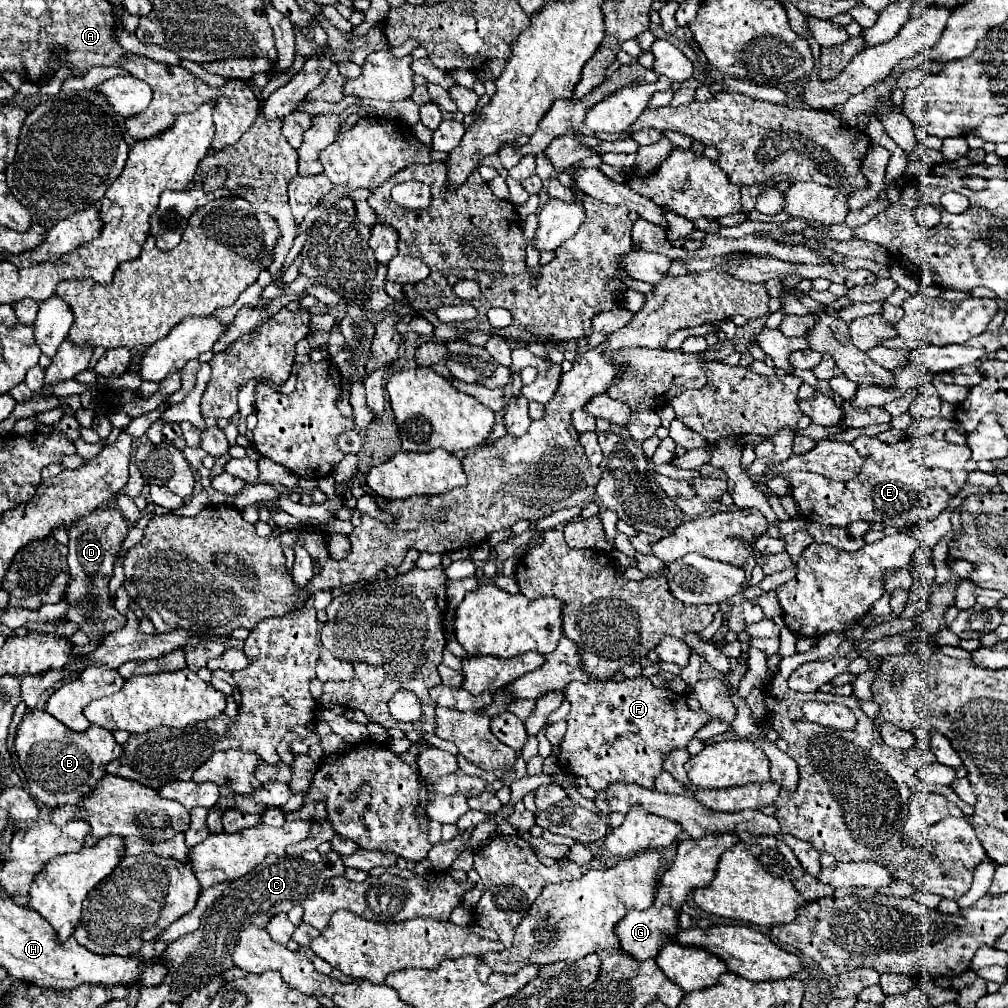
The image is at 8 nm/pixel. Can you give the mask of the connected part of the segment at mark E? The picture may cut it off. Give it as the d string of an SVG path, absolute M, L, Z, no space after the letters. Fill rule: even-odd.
M858 435L850 445L864 459L862 471L852 481L840 483L808 471L790 471L782 475L792 489L800 513L808 521L846 527L852 521L864 519L896 529L920 521L934 521L948 507L950 499L962 491L968 473L978 469L968 447L952 445L946 439L934 439L932 435L902 439L894 445L882 443L876 437Z

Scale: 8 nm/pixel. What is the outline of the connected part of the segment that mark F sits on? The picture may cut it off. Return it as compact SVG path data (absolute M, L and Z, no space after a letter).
M636 677L636 679L622 679L622 681L572 681L566 689L566 699L570 701L570 713L566 715L568 731L560 743L560 755L562 761L560 767L566 773L580 775L586 779L586 783L594 789L600 791L604 783L636 783L640 787L652 789L652 779L660 775L662 769L662 759L668 751L680 747L684 749L690 739L700 731L708 721L710 715L706 711L692 711L686 705L684 695L672 693L670 689L656 689L646 677Z

